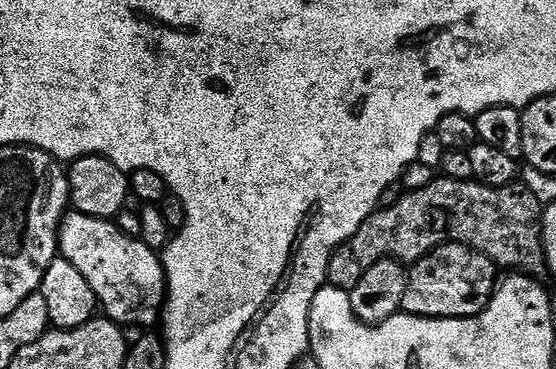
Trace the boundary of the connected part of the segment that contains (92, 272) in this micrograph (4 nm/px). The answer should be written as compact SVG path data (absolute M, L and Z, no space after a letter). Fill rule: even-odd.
M75 212L65 213L60 222L58 254L86 276L86 284L94 288L99 309L117 326L152 328L155 322L157 325L161 321L166 301L161 255L139 238L131 238L120 231L115 221Z

